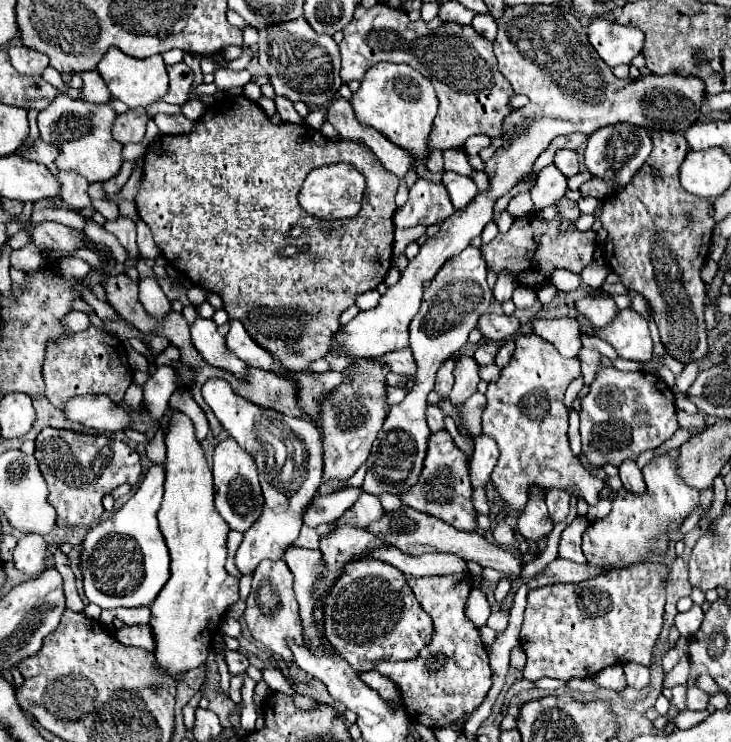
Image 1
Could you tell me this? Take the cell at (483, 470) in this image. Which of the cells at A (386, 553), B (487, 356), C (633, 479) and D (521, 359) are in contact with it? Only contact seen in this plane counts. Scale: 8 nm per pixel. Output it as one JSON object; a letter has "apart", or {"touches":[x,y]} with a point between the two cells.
{"A":"apart","B":"apart","C":"apart","D":{"touches":[497,449]}}

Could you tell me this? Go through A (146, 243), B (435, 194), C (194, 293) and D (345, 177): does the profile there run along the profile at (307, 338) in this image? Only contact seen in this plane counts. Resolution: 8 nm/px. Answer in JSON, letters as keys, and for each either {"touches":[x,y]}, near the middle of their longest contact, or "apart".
{"A":{"touches":[152,236]},"B":{"touches":[392,218]},"C":{"touches":[200,287]},"D":{"touches":[335,218]}}

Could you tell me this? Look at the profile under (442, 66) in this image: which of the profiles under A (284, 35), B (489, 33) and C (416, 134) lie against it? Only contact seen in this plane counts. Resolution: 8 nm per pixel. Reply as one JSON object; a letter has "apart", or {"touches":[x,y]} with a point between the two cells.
{"A":{"touches":[341,64]},"B":{"touches":[480,34]},"C":{"touches":[420,74]}}

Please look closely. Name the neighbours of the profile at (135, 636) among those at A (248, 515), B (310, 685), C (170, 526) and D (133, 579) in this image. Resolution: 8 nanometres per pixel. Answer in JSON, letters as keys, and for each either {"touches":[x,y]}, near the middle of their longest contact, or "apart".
{"A":"apart","B":"apart","C":{"touches":[153,637]},"D":"apart"}

